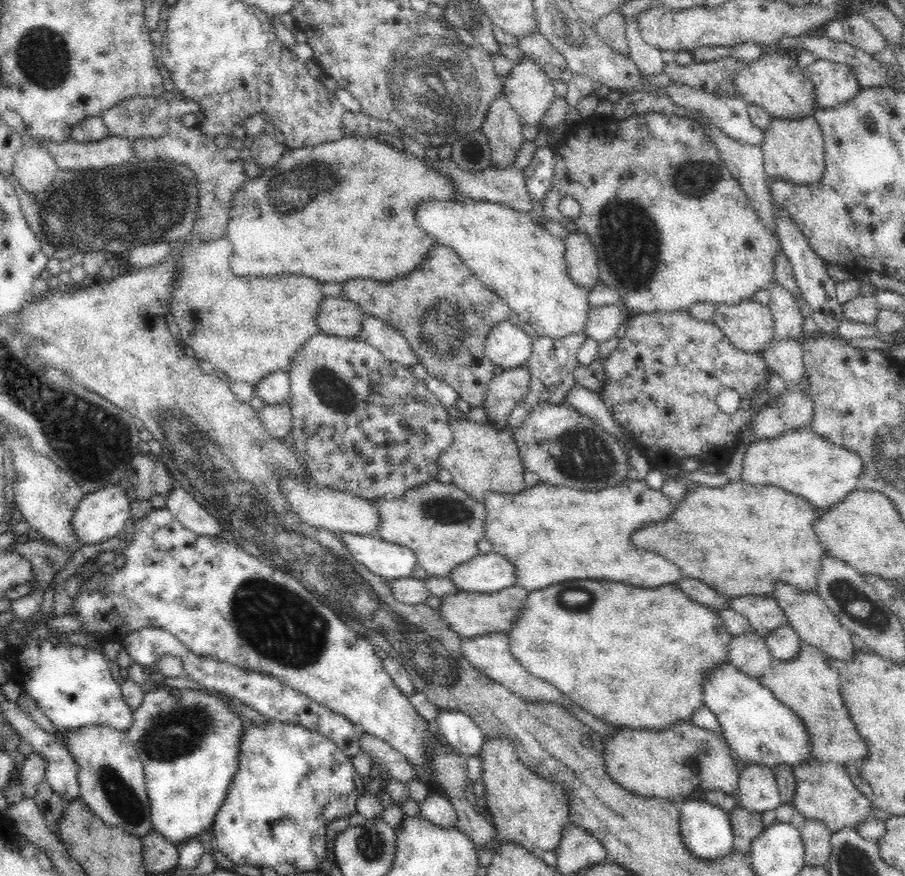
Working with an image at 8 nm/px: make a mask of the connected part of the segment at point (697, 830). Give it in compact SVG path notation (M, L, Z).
M692 798L679 802L679 824L684 824L684 836L692 844L695 856L716 860L734 852L732 817L712 801Z

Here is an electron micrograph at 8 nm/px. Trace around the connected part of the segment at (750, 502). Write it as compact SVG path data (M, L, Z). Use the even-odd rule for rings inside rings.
M729 480L720 487L695 485L695 489L687 491L676 504L674 514L676 516L663 523L635 531L634 536L640 548L648 548L648 552L656 552L678 564L684 578L699 579L728 599L744 595L769 596L778 584L815 592L821 558L828 555L815 532L815 524L823 518L825 510L816 508L806 499L778 487L757 487L746 481Z

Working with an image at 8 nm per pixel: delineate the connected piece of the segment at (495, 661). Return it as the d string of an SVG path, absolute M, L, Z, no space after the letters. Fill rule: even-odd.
M495 632L487 635L477 636L474 638L463 637L463 656L478 672L482 672L484 676L495 680L497 683L503 684L506 688L521 699L529 703L544 702L556 703L558 706L568 706L575 704L571 697L564 695L552 684L545 680L536 678L532 673L528 672L524 665L516 660L511 652L511 640L506 633Z

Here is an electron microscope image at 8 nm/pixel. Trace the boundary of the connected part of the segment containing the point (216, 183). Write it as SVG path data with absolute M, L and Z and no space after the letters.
M169 119L166 132L158 138L138 138L134 140L137 160L172 160L176 164L188 166L194 172L199 198L198 218L190 235L202 235L204 241L216 240L224 236L226 223L231 211L231 198L248 180L264 174L264 169L245 154L237 160L227 160L223 149L214 143L214 138L204 135L198 126L186 127L181 119Z

